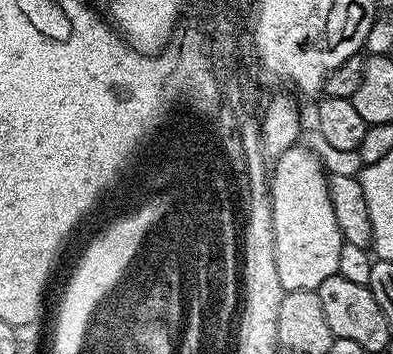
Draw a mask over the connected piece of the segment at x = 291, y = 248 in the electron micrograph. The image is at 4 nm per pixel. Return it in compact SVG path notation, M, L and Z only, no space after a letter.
M296 144L274 159L274 168L270 171L271 211L273 212L273 232L275 233L275 255L277 256L277 273L284 291L318 290L329 276L339 273L341 248L345 245L343 233L339 231L337 216L331 203L329 174L323 171L319 158L303 144Z

